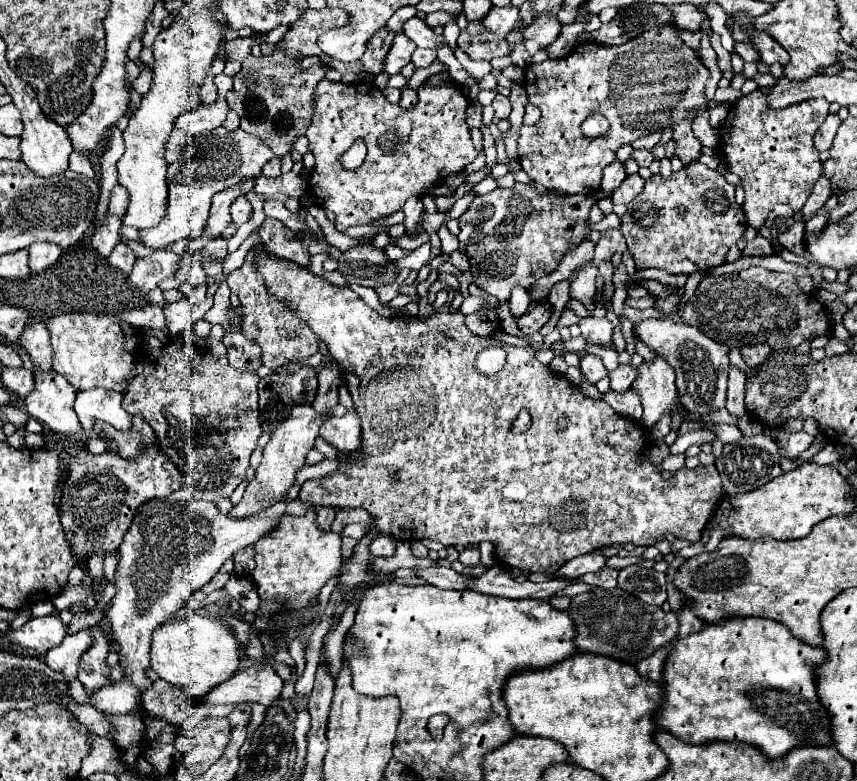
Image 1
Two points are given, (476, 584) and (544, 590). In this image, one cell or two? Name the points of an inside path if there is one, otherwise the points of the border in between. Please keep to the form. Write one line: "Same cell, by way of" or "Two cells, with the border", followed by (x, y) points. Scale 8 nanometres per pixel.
Same cell, by way of (518, 591), (541, 593)

